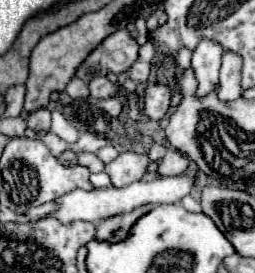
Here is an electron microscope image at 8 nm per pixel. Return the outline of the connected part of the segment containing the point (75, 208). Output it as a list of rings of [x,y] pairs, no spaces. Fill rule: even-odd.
[[[171,176],[171,178],[151,178],[151,180],[139,180],[133,182],[127,188],[101,188],[101,190],[73,190],[71,194],[65,194],[63,198],[57,200],[57,208],[47,214],[57,218],[63,224],[71,224],[77,220],[85,220],[85,222],[97,222],[97,220],[105,220],[111,218],[115,214],[127,214],[139,206],[145,204],[179,204],[187,194],[195,192],[195,178],[191,176]]]

